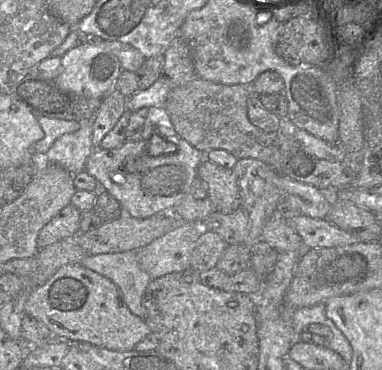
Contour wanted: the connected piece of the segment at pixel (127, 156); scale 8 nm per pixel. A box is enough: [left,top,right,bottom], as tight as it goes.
[85,136,205,219]

